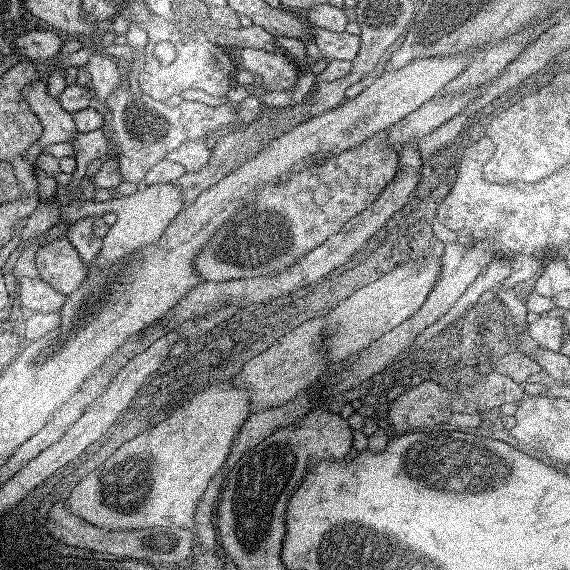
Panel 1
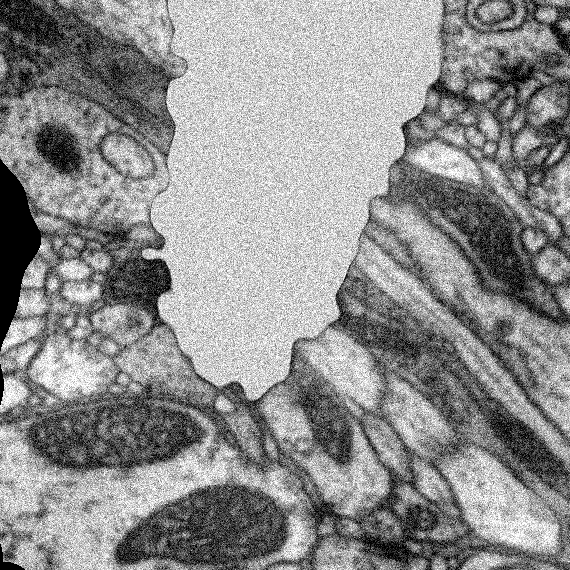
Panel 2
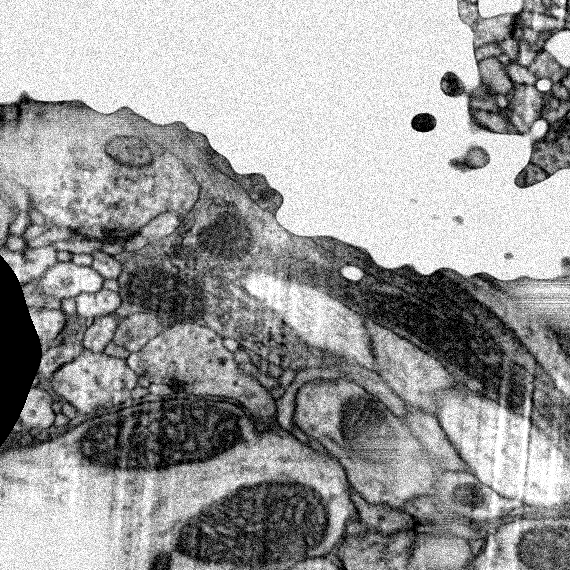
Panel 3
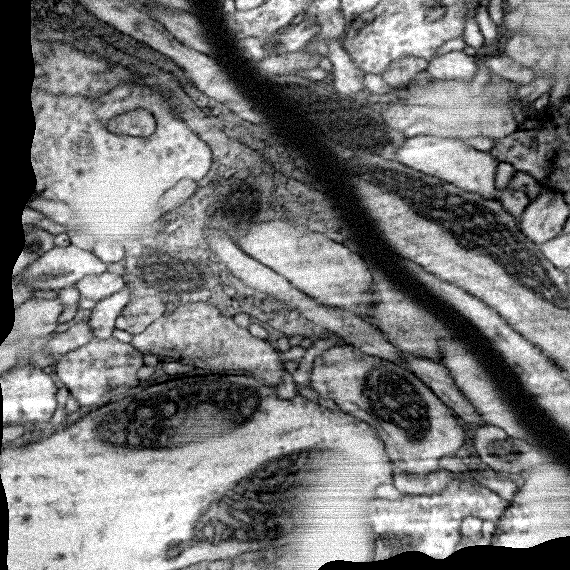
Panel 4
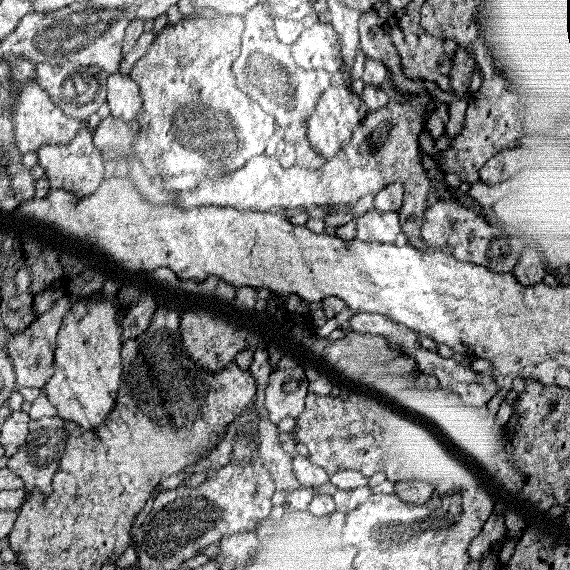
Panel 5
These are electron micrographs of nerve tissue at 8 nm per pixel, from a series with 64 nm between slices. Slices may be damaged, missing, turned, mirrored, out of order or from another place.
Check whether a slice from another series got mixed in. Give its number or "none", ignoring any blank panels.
5

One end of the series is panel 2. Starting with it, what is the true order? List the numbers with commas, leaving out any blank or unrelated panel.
2, 3, 4, 1

